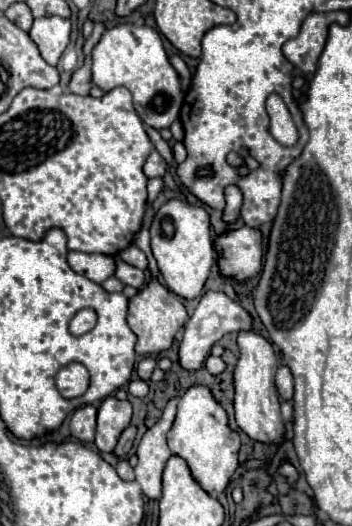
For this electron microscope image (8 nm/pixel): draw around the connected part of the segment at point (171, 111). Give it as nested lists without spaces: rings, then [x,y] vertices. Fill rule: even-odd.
[[[122,23],[122,25],[116,25],[116,27],[108,29],[102,35],[102,39],[98,41],[98,45],[92,51],[92,83],[102,91],[110,91],[110,89],[114,89],[118,85],[126,87],[132,93],[136,113],[140,115],[140,119],[146,125],[150,125],[154,129],[170,127],[172,121],[178,119],[182,99],[184,99],[184,91],[182,91],[180,79],[178,79],[178,73],[174,71],[174,67],[168,61],[168,55],[166,55],[164,47],[162,47],[160,35],[154,29],[146,27],[146,25],[138,27],[138,25],[132,25],[132,23]]]

